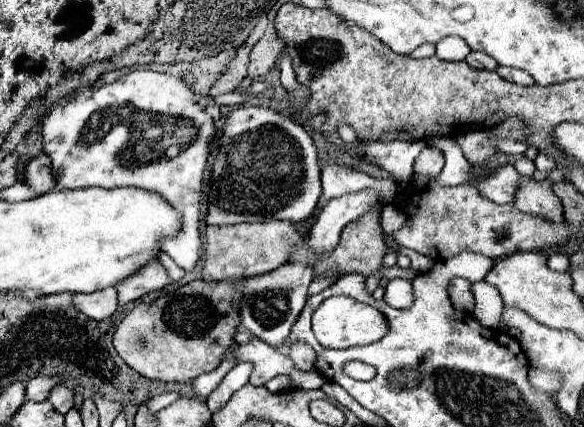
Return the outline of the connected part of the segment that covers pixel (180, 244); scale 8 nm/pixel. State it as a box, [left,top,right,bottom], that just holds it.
[42,70,216,270]

